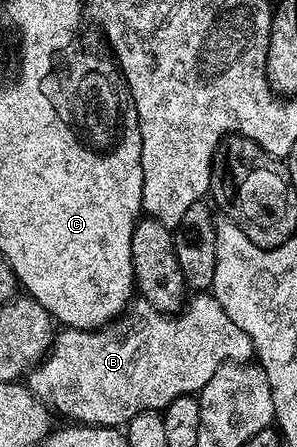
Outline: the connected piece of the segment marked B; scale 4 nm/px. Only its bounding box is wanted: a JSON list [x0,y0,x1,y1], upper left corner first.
[26,292,254,428]

